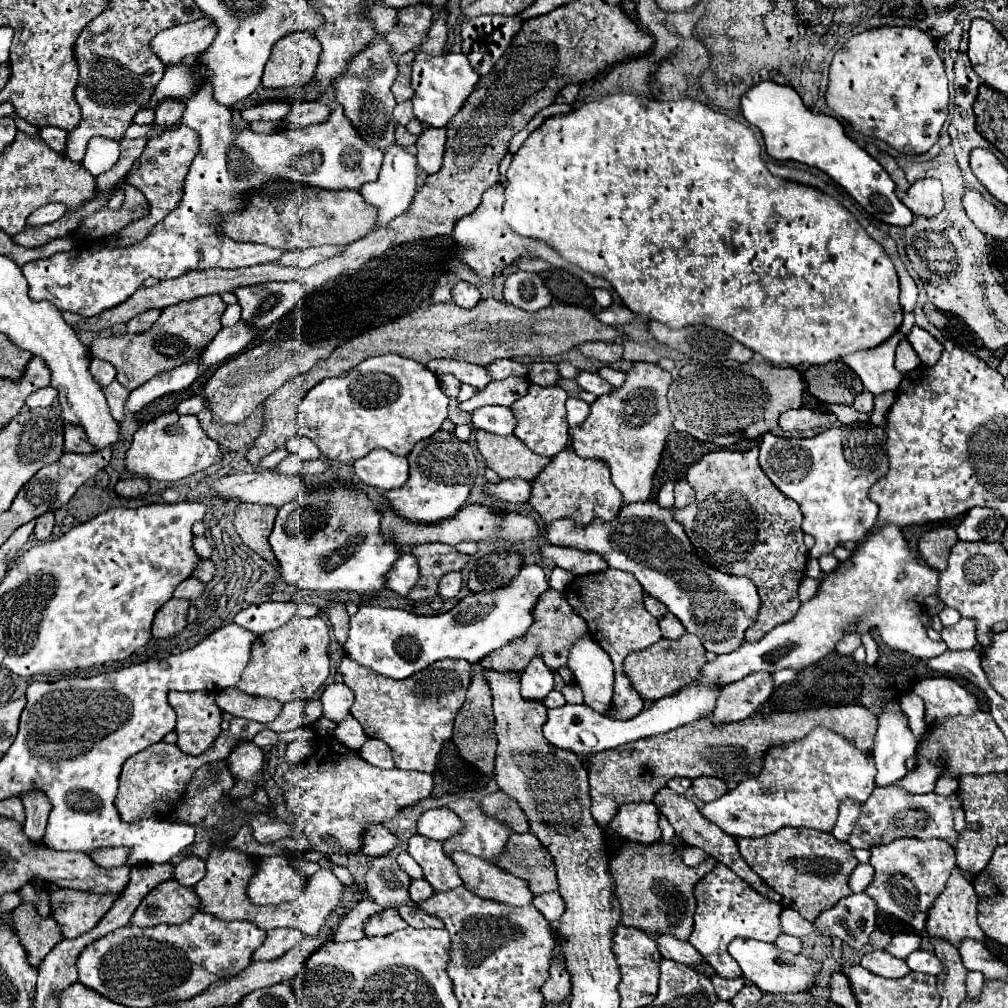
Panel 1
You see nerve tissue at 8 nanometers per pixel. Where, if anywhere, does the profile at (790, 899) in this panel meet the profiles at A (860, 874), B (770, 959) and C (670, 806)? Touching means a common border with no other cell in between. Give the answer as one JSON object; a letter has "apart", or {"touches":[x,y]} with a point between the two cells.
{"A":{"touches":[849,878]},"B":"apart","C":{"touches":[756,873]}}

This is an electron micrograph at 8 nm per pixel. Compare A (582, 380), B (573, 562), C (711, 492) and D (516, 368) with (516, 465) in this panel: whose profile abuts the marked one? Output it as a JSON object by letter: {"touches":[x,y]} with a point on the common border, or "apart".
{"A":"apart","B":"apart","C":"apart","D":"apart"}

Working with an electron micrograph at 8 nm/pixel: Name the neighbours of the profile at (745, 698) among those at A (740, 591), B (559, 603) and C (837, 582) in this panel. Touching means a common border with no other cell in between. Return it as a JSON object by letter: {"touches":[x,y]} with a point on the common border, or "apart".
{"A":"apart","B":"apart","C":{"touches":[746,675]}}

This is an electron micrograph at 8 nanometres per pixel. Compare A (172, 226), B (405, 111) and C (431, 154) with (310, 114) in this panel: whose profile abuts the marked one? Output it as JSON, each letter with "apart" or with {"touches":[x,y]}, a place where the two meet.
{"A":{"touches":[313,124]},"B":"apart","C":"apart"}

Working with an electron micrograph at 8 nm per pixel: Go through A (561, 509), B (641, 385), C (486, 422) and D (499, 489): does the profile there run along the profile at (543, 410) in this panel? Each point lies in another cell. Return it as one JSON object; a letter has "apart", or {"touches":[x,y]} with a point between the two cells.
{"A":{"touches":[557,453]},"B":{"touches":[568,435]},"C":{"touches":[516,419]},"D":"apart"}

